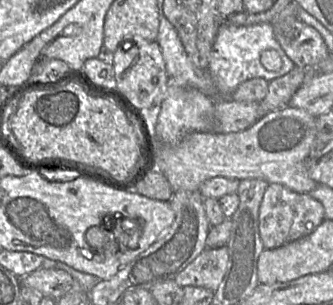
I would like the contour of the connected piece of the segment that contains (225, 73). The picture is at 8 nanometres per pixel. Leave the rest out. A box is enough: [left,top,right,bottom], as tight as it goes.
[207,23,295,98]

